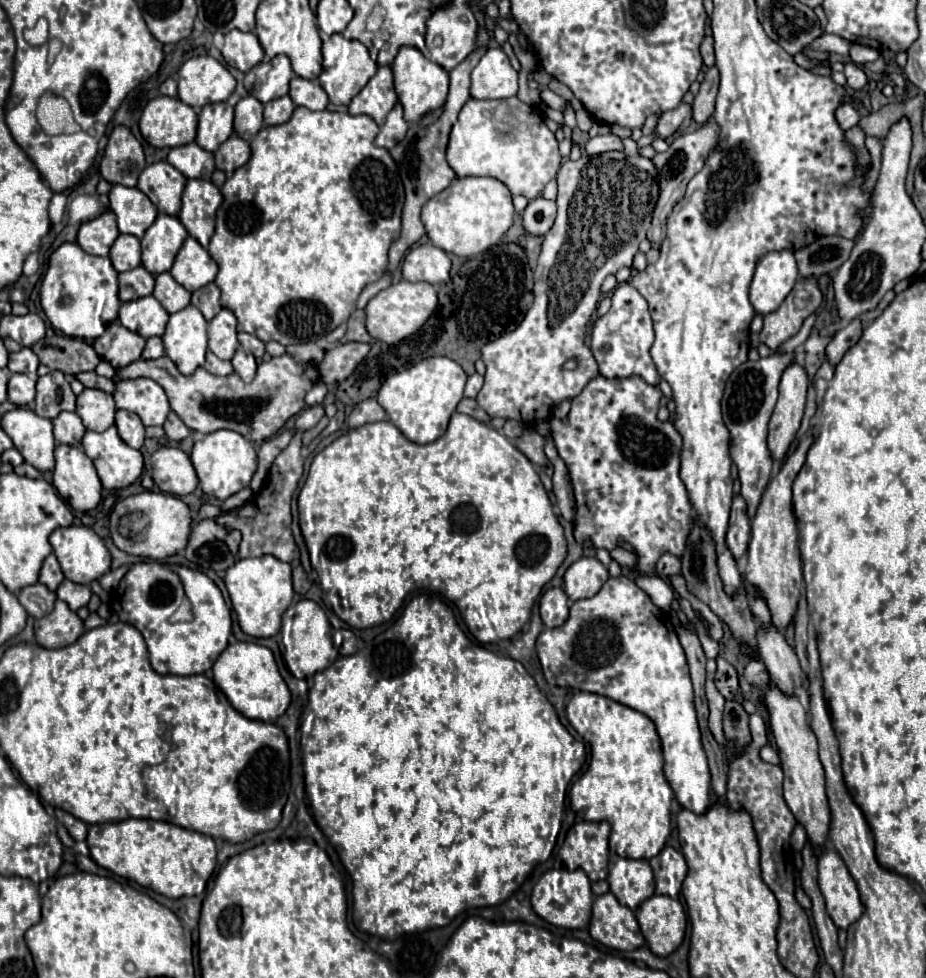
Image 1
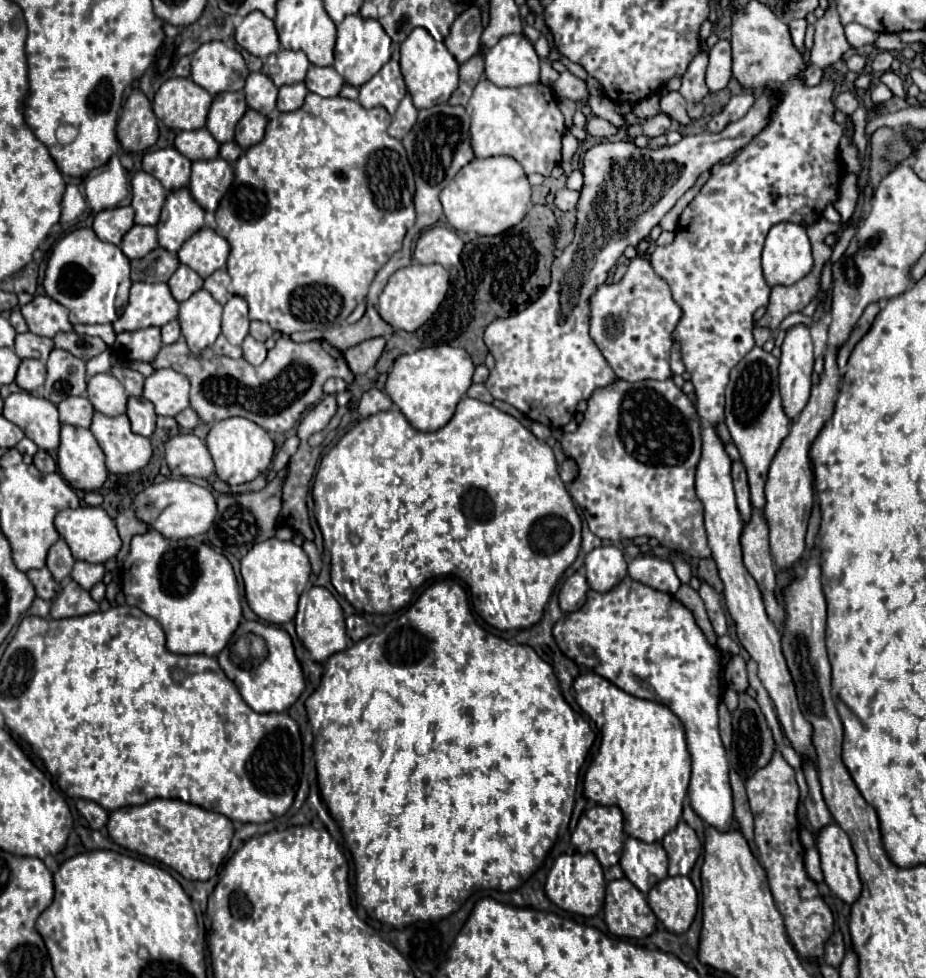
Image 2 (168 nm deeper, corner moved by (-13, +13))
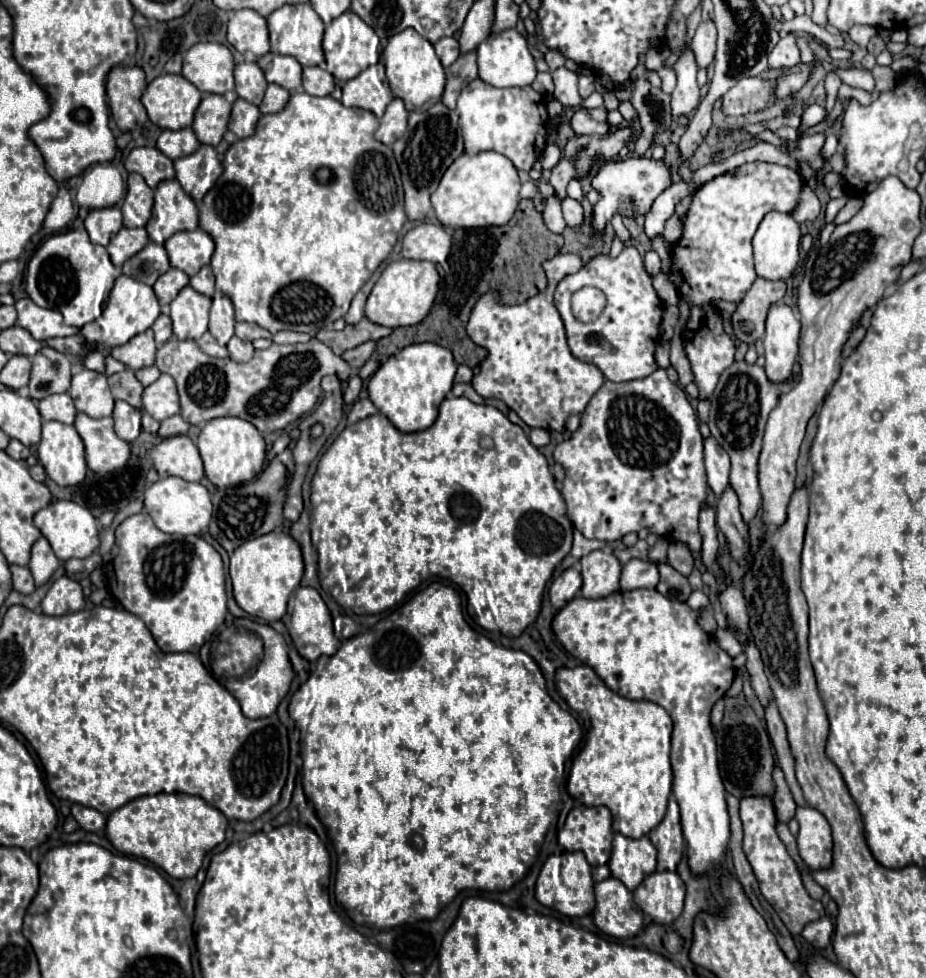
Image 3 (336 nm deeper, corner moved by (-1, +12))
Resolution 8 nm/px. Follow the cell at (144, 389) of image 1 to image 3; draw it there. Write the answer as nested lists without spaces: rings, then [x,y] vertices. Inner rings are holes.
[[[161,374],[157,382],[145,388],[143,410],[149,412],[159,422],[179,414],[179,396],[177,396],[175,380],[169,374]]]

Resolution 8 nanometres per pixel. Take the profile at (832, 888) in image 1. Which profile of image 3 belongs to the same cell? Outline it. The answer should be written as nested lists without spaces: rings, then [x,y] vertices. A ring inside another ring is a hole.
[[[797,806],[795,818],[799,822],[799,834],[797,834],[799,856],[811,870],[831,866],[833,838],[825,816],[817,808]]]

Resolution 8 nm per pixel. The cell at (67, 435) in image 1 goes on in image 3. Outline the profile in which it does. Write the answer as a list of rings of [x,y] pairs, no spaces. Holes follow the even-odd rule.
[[[67,392],[51,394],[43,400],[39,400],[37,408],[39,408],[39,414],[45,420],[57,420],[57,422],[63,422],[63,424],[73,424],[75,416],[77,416],[75,404],[73,404],[73,400]]]

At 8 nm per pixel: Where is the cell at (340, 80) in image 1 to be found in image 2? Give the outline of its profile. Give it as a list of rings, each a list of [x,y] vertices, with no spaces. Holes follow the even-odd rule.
[[[349,15],[343,23],[337,25],[337,45],[335,45],[335,63],[333,67],[353,87],[361,87],[391,59],[391,39],[375,19],[363,19],[361,15]]]

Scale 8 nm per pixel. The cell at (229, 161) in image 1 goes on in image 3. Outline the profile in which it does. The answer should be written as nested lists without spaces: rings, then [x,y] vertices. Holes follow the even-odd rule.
[[[243,98],[233,102],[233,112],[229,118],[229,130],[233,130],[239,138],[247,138],[255,132],[255,124],[259,120],[259,108]]]

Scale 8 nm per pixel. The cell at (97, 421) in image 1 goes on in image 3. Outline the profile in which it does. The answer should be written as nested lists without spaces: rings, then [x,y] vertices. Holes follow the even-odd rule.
[[[79,368],[73,374],[69,394],[75,402],[75,408],[91,418],[105,418],[113,412],[113,396],[107,384],[107,378],[99,372]]]

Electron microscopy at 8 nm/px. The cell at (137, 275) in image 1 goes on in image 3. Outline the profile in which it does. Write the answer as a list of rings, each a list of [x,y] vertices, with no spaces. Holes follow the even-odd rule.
[[[149,242],[139,254],[135,254],[133,258],[129,258],[121,272],[125,276],[131,276],[139,282],[145,282],[149,286],[155,284],[155,280],[165,274],[167,270],[171,268],[169,264],[169,256],[165,252],[165,248],[161,244],[155,244],[155,242]]]

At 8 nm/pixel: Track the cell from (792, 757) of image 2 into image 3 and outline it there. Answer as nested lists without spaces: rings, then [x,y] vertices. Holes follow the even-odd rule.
[[[775,766],[773,770],[773,780],[775,780],[775,786],[777,786],[777,792],[775,792],[775,798],[773,798],[773,804],[775,804],[775,810],[777,810],[777,816],[781,818],[781,822],[789,822],[793,816],[795,816],[795,802],[793,802],[793,796],[785,784],[785,778],[783,778],[783,772],[779,766]]]

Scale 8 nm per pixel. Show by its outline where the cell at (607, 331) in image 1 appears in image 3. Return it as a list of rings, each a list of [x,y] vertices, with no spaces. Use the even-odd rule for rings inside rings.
[[[625,246],[617,258],[597,254],[579,272],[565,276],[555,288],[555,306],[565,324],[571,354],[581,362],[595,364],[607,380],[629,382],[645,378],[657,370],[655,340],[659,338],[663,304],[653,288],[651,276],[643,266],[643,256],[635,246]],[[583,286],[595,286],[607,296],[605,316],[599,316],[595,322],[589,324],[575,320],[569,300],[569,296]]]

